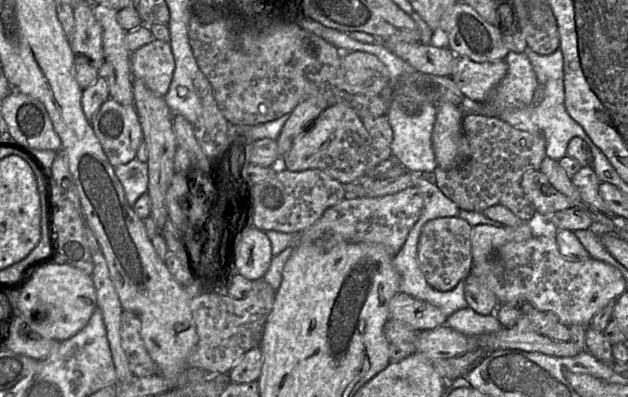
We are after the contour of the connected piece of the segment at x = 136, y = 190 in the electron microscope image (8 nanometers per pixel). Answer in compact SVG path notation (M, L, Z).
M136 157L127 164L114 167L114 171L121 182L126 200L133 206L139 197L148 191L148 164Z

